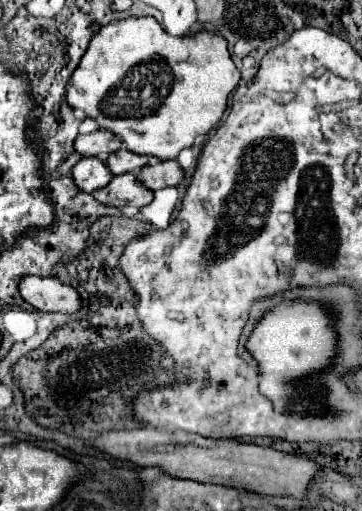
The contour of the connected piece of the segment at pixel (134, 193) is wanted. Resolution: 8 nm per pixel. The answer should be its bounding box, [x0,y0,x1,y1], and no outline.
[92,174,152,208]

